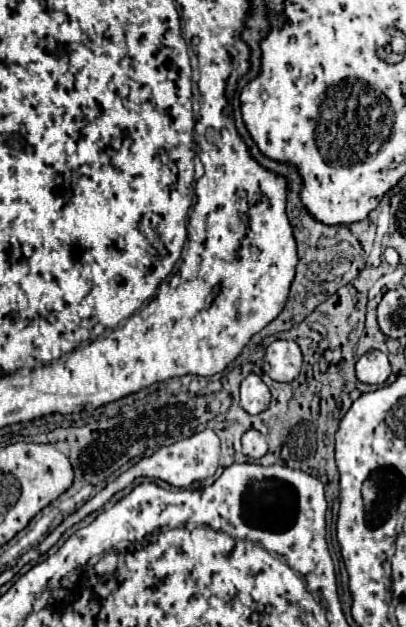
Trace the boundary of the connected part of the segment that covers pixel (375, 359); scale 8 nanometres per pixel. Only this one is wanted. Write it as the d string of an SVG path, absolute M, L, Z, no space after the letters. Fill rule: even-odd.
M368 351L356 361L356 377L362 383L382 385L390 375L388 357L382 351Z

